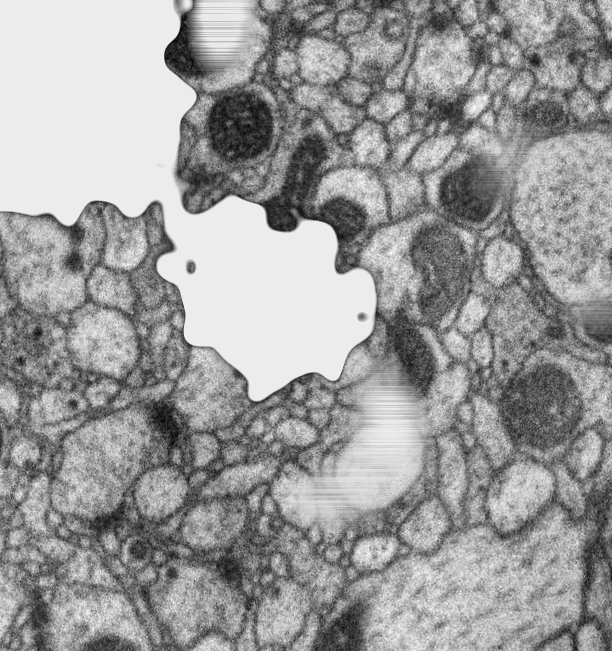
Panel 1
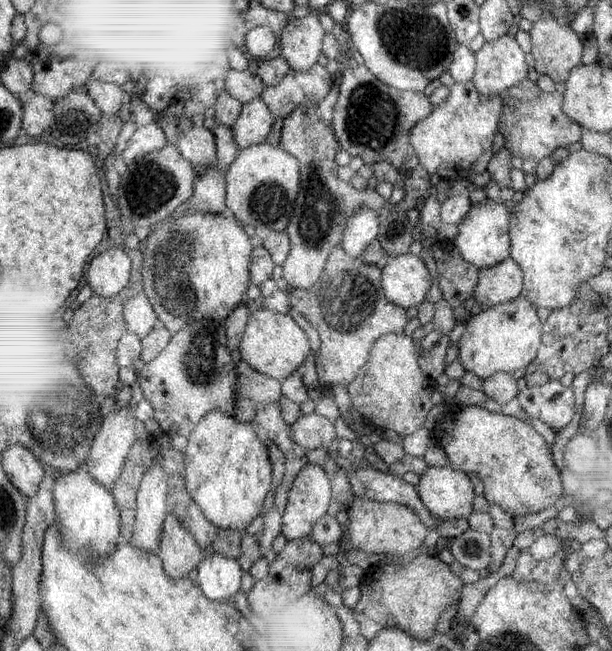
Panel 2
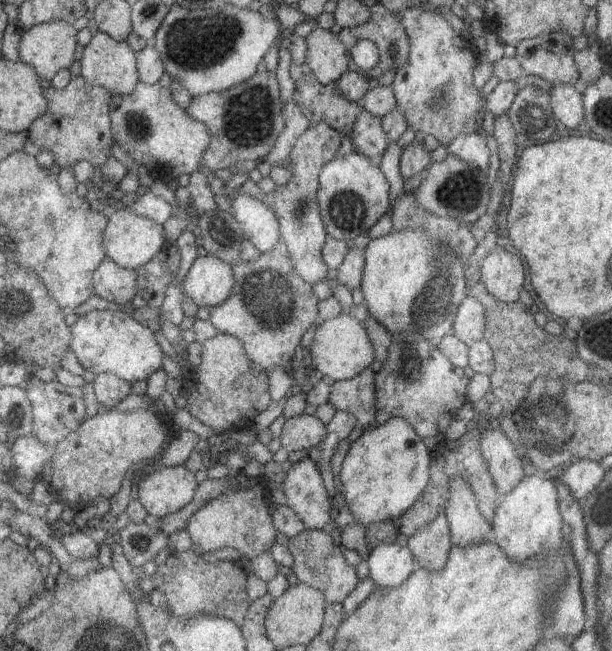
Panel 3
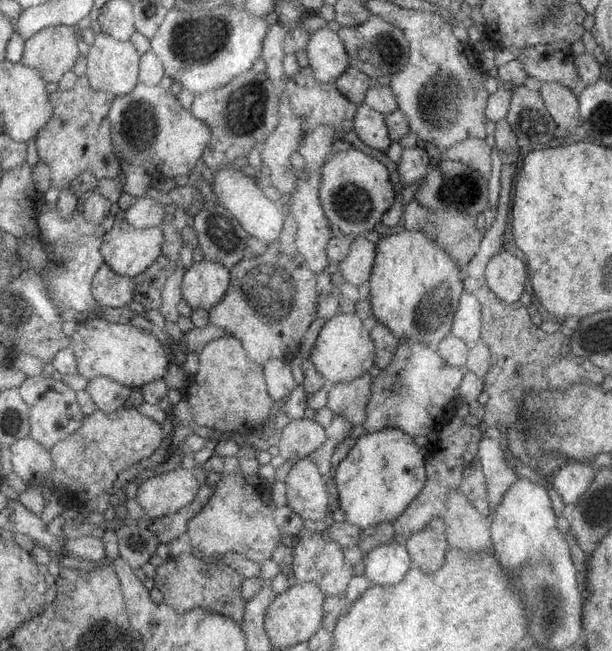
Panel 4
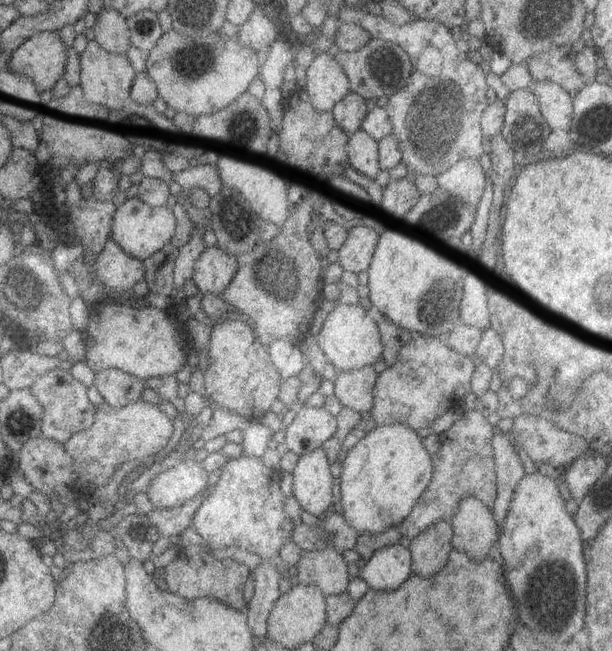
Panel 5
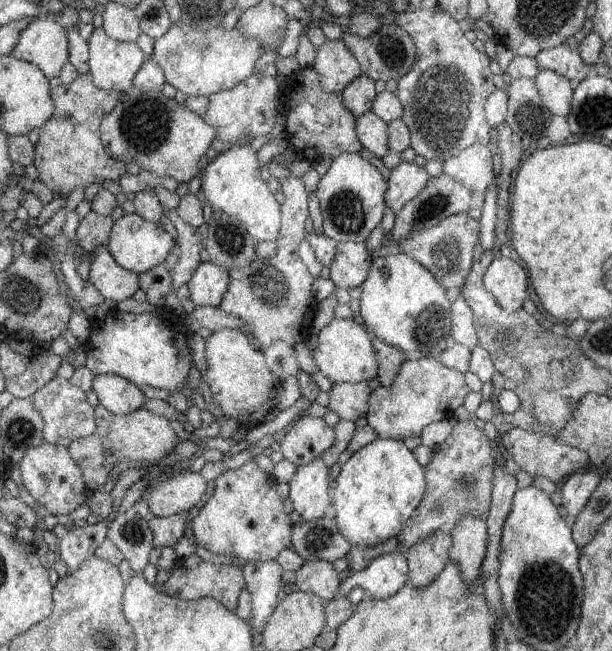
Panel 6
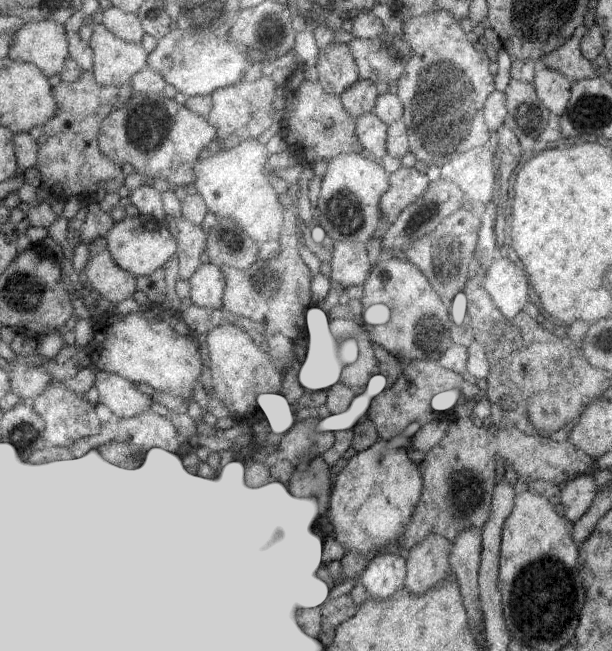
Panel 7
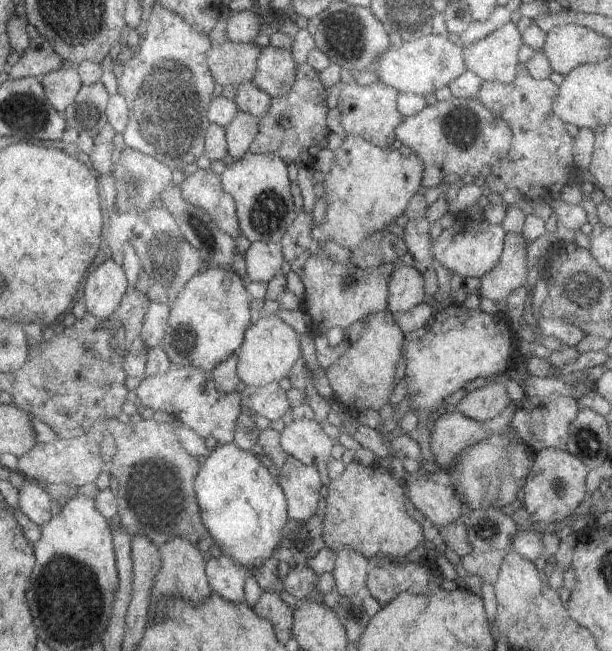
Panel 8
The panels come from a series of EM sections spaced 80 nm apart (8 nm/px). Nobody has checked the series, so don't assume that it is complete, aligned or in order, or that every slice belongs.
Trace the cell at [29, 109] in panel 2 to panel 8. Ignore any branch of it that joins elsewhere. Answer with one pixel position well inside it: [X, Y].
[60, 87]

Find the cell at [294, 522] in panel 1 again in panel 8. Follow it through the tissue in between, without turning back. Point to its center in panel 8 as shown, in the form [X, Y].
[300, 483]

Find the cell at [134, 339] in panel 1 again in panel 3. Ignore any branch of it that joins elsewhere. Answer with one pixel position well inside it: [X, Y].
[104, 344]

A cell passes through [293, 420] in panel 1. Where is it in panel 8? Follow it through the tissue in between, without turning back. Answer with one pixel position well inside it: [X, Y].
[303, 440]

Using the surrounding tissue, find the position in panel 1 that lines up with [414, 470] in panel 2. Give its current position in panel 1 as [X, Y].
[193, 469]

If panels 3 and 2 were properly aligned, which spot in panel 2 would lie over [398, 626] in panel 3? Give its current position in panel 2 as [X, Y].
[211, 644]

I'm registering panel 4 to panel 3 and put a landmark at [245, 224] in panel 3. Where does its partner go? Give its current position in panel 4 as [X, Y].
[242, 222]

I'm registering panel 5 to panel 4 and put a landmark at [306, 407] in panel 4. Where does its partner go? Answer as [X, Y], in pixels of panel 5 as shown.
[313, 393]

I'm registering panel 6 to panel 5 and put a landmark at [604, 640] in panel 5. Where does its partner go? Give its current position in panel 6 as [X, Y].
[601, 647]

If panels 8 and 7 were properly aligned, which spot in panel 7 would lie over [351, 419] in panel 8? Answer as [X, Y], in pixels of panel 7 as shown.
[260, 419]

